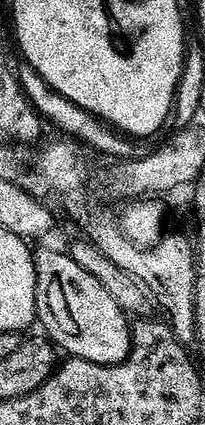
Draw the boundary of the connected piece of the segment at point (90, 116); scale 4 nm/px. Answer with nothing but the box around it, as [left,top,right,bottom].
[18,51,188,160]

